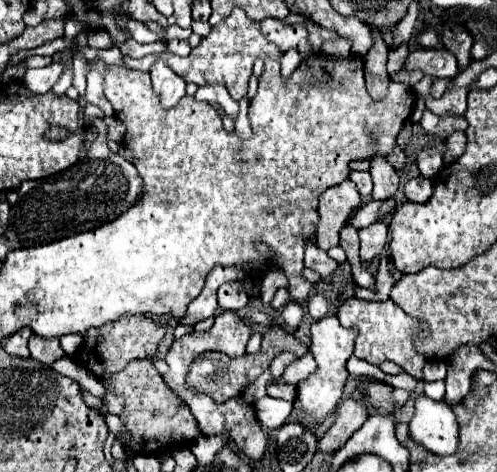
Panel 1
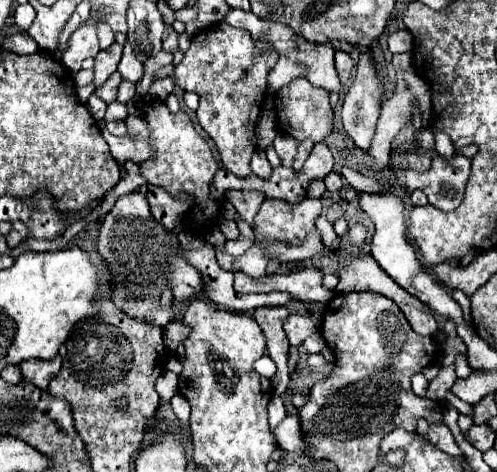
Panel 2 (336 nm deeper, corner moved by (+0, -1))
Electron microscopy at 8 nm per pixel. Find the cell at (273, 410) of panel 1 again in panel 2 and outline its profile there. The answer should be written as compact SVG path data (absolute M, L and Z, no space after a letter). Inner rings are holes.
M286 415L282 423L272 431L278 445L286 453L306 453L308 447L302 441L302 427L300 427L300 415Z

